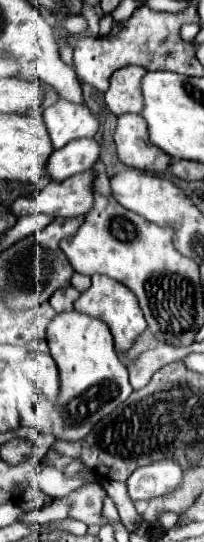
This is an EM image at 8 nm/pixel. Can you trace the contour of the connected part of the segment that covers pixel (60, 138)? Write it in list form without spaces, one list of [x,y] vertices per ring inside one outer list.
[[[58,100],[54,106],[43,108],[42,118],[36,120],[48,128],[54,148],[62,148],[76,138],[90,138],[100,126],[100,120],[86,104],[68,104],[68,100]]]

